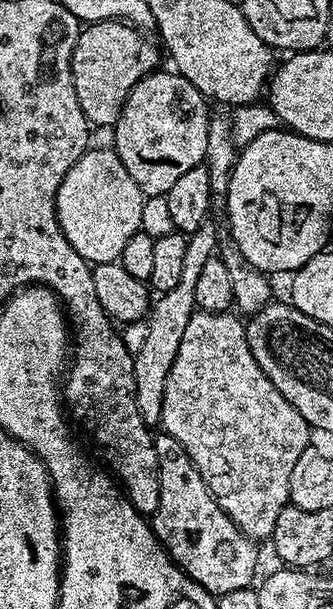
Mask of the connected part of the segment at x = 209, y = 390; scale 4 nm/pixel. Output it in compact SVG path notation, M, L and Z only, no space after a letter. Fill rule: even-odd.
M197 310L190 318L182 337L182 346L178 346L178 358L174 358L174 366L170 366L170 378L166 378L160 424L167 435L182 442L186 454L194 462L198 474L202 474L224 513L247 536L263 542L271 537L278 514L289 503L290 474L302 450L310 447L310 429L302 414L298 414L298 410L294 410L294 406L276 389L274 382L266 378L248 345L244 333L245 321L239 315L232 315L231 311Z

